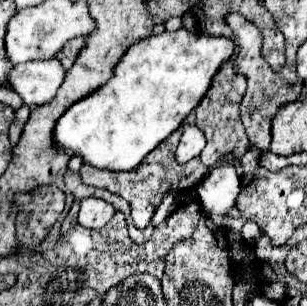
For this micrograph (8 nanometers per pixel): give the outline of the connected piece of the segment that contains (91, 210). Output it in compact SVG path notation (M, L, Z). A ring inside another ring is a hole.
M85 198L79 202L79 218L77 222L85 228L101 230L115 214L115 208L99 198Z

